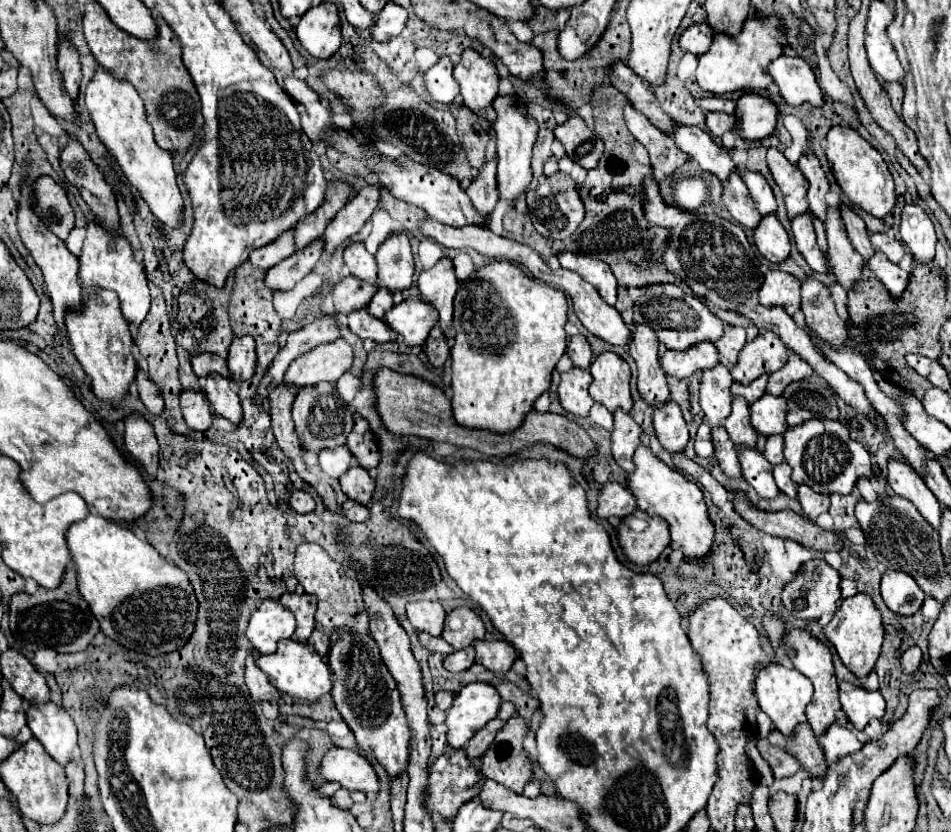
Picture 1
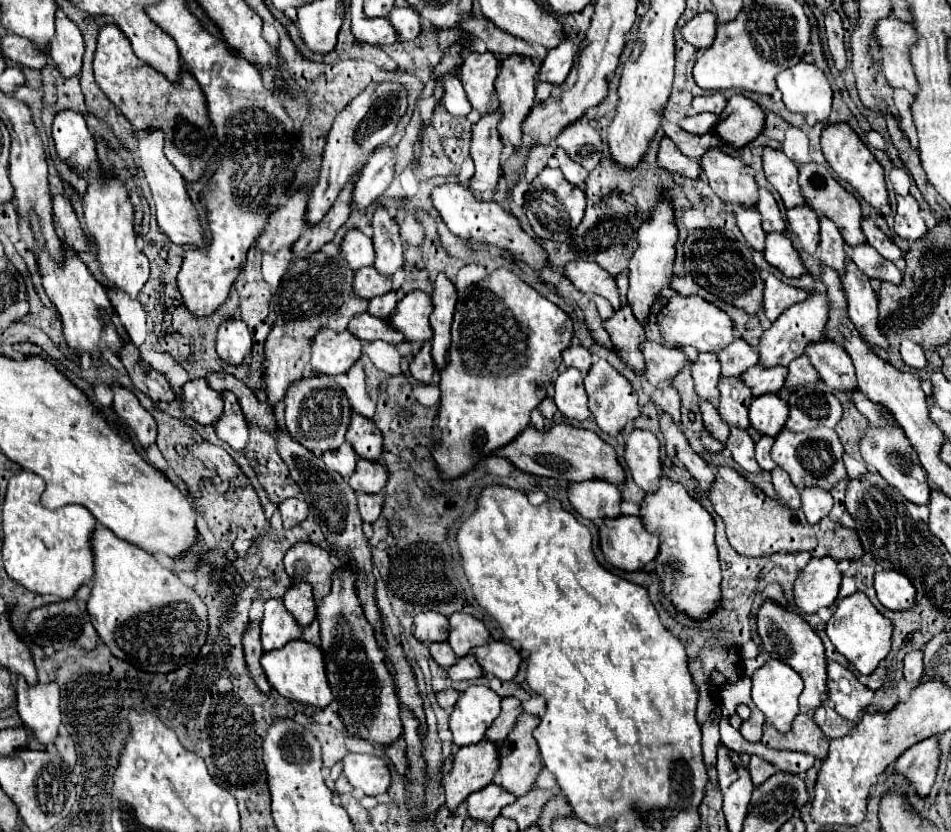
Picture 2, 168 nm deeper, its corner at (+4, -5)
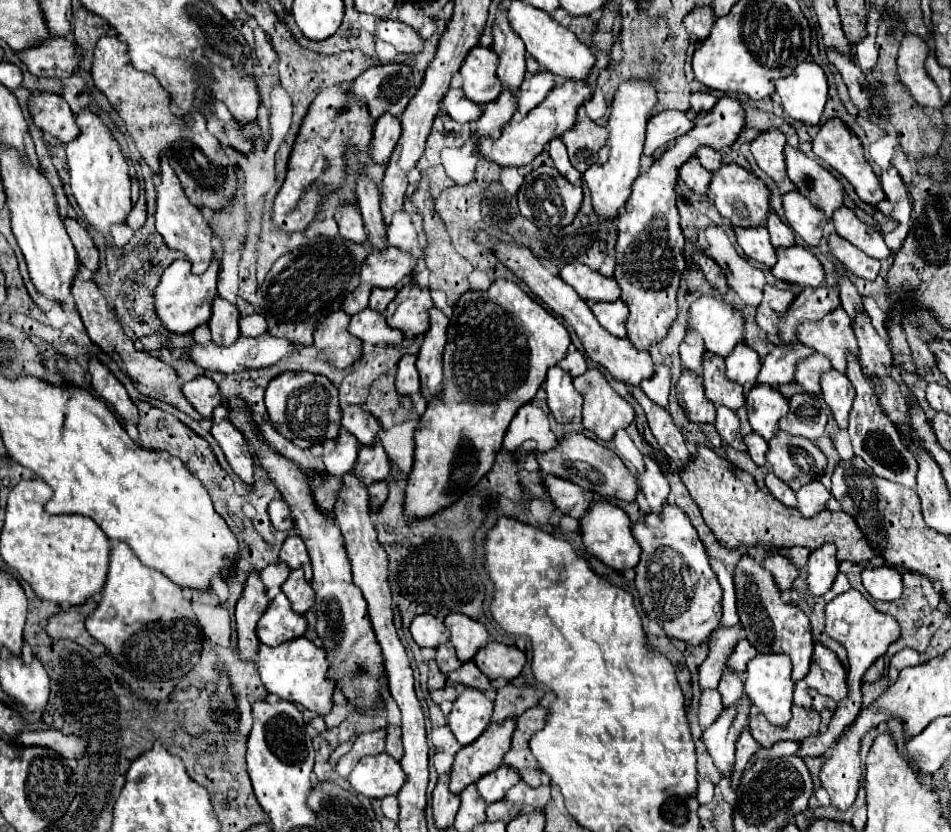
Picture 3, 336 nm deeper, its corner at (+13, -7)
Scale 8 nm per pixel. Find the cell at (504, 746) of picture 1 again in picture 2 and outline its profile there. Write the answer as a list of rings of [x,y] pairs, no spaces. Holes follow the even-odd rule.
[[[520,714],[512,732],[506,736],[502,744],[498,744],[498,772],[496,782],[510,794],[524,796],[542,764],[538,760],[538,746],[532,736],[538,726],[538,718],[532,714]]]

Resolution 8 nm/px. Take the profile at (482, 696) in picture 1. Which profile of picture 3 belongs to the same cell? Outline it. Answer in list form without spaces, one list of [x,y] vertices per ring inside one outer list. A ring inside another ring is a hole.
[[[465,688],[453,702],[453,710],[449,714],[451,732],[463,746],[471,744],[485,732],[491,722],[491,714],[493,702],[485,696],[485,692]]]

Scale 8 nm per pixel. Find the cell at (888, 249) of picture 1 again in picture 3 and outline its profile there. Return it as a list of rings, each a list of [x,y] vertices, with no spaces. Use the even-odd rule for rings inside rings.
[[[841,206],[839,210],[835,210],[831,220],[833,220],[835,232],[841,238],[845,238],[847,242],[851,242],[853,246],[857,246],[859,250],[863,250],[867,256],[877,258],[877,260],[887,260],[891,256],[891,250],[887,248],[879,230],[863,224],[859,218],[855,218],[853,210]]]

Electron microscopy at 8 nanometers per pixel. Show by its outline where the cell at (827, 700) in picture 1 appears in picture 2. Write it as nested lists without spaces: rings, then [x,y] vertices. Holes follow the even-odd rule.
[[[766,602],[758,610],[758,634],[762,638],[764,648],[768,650],[768,654],[772,658],[788,664],[790,668],[794,668],[802,676],[802,680],[804,680],[804,692],[800,694],[800,706],[802,708],[806,708],[808,712],[814,712],[824,702],[828,702],[828,672],[826,672],[828,662],[826,662],[826,654],[824,654],[822,640],[808,626],[808,622],[804,622],[794,612],[778,608],[772,602]]]

